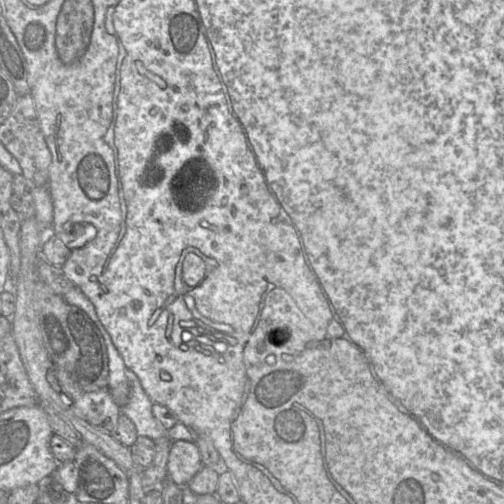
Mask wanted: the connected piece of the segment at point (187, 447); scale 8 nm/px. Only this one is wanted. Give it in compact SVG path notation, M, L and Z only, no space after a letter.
M175 440L171 444L167 462L167 478L179 486L186 486L201 469L199 449L194 441Z

